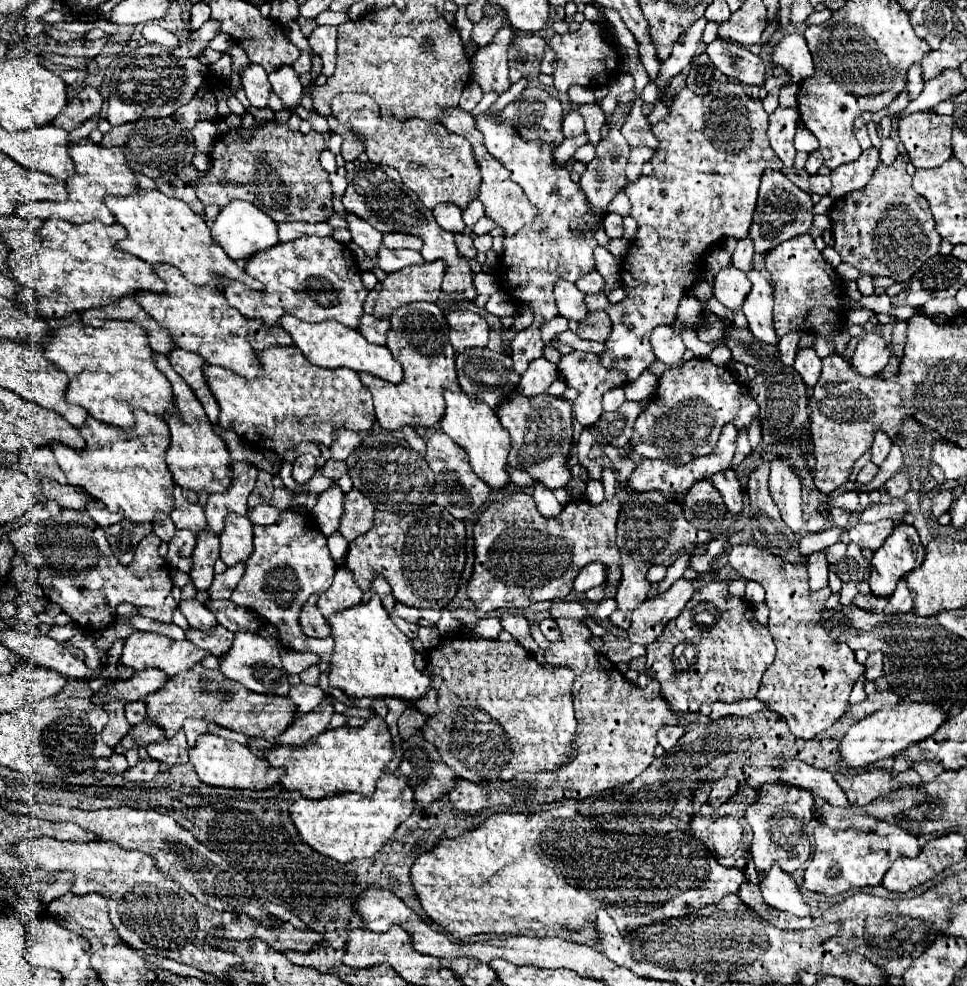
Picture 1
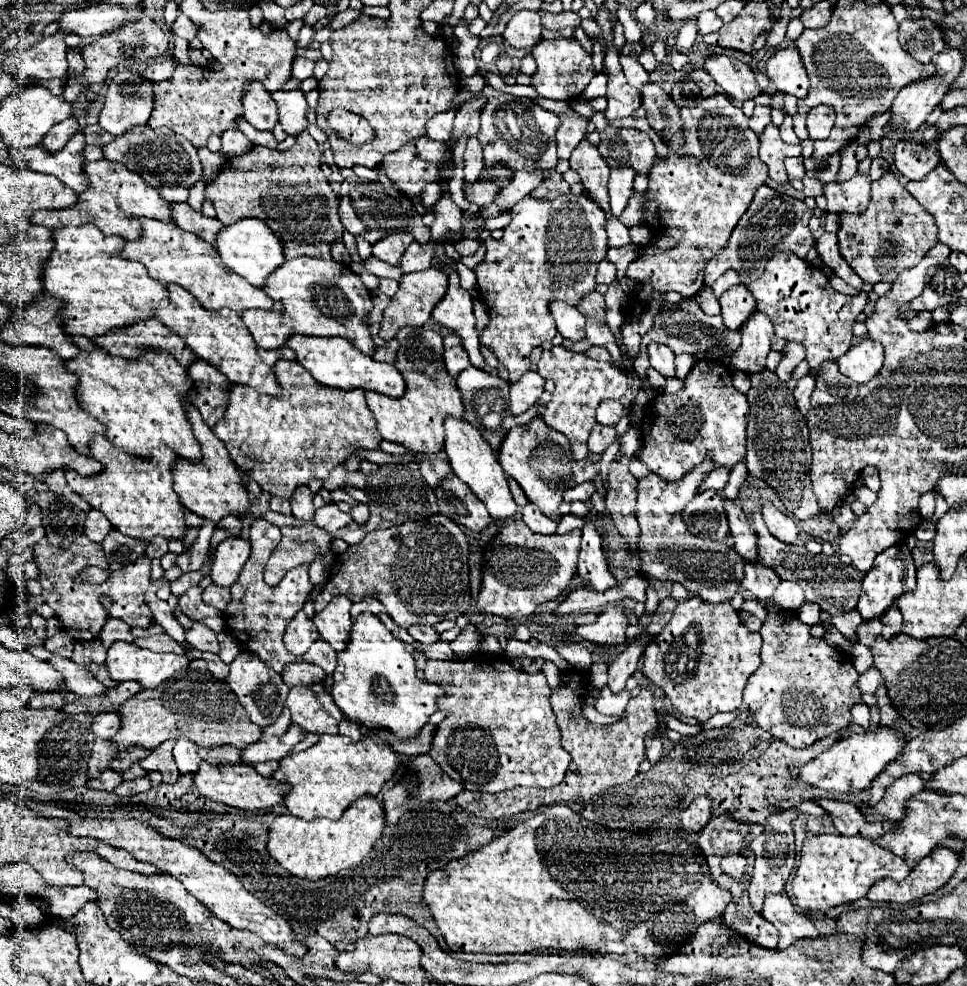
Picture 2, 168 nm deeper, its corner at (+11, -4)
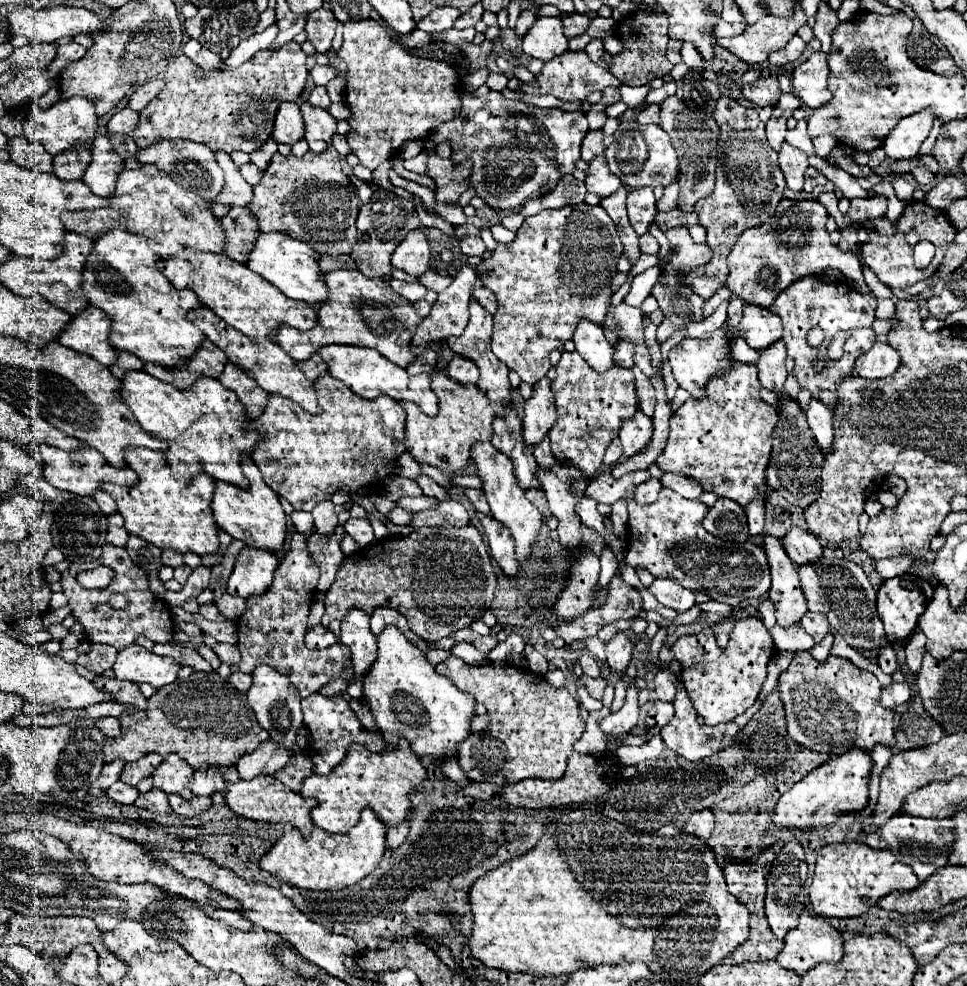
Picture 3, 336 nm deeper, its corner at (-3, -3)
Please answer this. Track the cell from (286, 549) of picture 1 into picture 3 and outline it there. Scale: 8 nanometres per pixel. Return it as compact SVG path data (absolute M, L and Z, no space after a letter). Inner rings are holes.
M292 532L290 548L274 572L274 582L264 594L250 596L246 600L244 614L236 620L238 650L242 654L242 660L238 664L240 672L252 674L258 664L268 664L280 674L288 676L302 698L318 692L332 678L350 680L354 676L350 648L346 648L344 644L336 644L336 652L330 650L330 658L328 654L322 656L320 652L304 646L304 626L308 624L308 612L314 600L318 578L320 572L306 552L304 536L300 532Z

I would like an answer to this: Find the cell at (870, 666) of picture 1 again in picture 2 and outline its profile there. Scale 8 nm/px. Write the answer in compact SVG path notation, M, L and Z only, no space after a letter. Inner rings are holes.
M870 667L866 673L860 675L860 679L858 679L858 689L860 689L862 693L870 693L870 695L874 695L880 683L882 683L880 671L878 671L876 667Z

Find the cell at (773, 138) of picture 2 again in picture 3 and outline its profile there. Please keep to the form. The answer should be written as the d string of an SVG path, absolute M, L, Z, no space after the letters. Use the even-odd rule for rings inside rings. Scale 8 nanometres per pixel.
M784 142L778 152L778 164L780 164L780 170L784 172L788 188L794 192L800 192L804 186L804 172L808 168L808 156L802 150Z

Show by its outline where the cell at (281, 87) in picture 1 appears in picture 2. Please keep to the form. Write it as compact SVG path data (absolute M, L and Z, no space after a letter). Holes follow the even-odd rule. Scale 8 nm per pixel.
M276 91L272 93L272 99L280 111L280 125L288 135L298 137L302 131L306 131L308 103L302 91Z

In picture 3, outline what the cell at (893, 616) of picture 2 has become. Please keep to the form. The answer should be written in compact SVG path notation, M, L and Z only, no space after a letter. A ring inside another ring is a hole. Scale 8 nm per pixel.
M916 628L914 634L908 638L908 642L904 644L904 648L906 648L906 664L910 666L912 672L916 672L918 666L920 666L920 662L922 662L924 644L926 644L926 638L922 636L920 628Z

